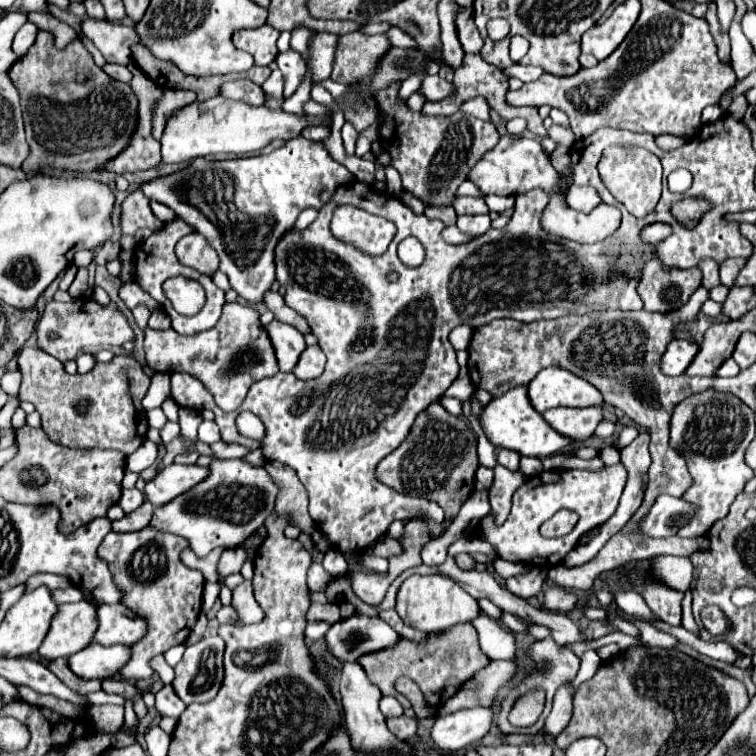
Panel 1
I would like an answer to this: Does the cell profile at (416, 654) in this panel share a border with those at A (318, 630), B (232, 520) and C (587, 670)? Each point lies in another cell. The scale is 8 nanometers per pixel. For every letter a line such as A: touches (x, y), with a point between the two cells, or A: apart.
A: apart
B: apart
C: apart

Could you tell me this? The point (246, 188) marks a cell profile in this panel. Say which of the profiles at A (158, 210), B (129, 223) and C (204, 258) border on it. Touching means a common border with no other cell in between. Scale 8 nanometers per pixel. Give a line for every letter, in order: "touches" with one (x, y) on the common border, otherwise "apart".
A: touches (166, 205)
B: touches (144, 194)
C: touches (210, 246)

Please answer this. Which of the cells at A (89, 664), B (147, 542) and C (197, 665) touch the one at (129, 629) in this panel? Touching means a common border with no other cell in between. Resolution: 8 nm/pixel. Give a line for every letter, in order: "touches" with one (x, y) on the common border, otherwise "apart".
A: touches (110, 645)
B: touches (137, 615)
C: apart

